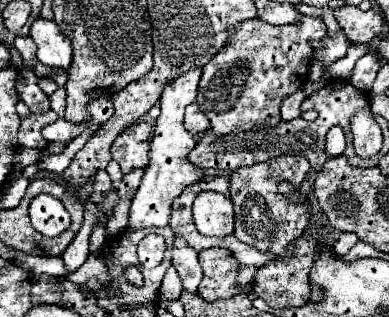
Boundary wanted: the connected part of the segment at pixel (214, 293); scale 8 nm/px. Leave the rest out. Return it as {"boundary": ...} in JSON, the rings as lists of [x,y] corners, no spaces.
{"boundary":[[[213,247],[199,253],[199,263],[203,267],[203,281],[199,285],[199,295],[205,301],[225,299],[237,293],[251,295],[251,283],[239,285],[239,261],[227,253],[227,249]]]}

